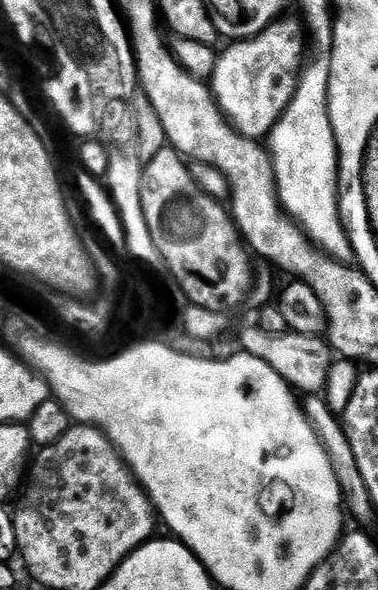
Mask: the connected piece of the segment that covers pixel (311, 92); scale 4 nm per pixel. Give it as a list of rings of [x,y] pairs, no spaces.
[[[328,55],[315,57],[302,67],[290,104],[267,138],[267,150],[274,168],[277,201],[284,213],[309,240],[336,262],[352,263],[354,250],[342,225],[337,192],[337,144],[328,116]]]

